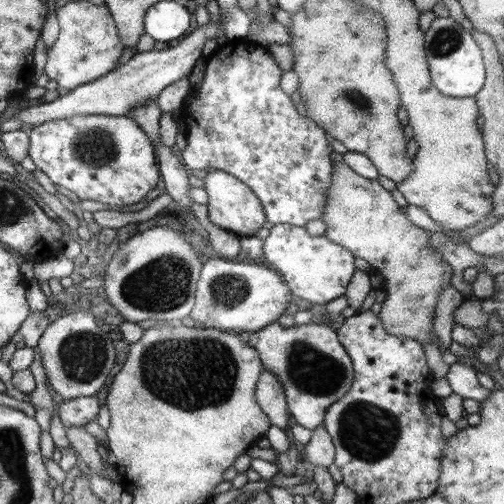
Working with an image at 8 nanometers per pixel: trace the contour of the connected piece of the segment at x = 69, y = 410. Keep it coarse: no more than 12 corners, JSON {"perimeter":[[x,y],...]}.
{"perimeter":[[95,395],[59,404],[64,429],[83,427],[95,420],[99,406]]}

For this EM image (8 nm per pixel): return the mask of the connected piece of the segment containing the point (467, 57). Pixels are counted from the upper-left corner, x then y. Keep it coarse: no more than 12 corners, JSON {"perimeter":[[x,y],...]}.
{"perimeter":[[451,18],[424,32],[433,87],[471,98],[483,87],[477,44]]}

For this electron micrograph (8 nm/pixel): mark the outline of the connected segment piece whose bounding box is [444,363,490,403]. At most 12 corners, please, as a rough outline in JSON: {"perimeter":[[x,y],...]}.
{"perimeter":[[453,363],[444,376],[453,394],[480,403],[489,396],[476,370]]}

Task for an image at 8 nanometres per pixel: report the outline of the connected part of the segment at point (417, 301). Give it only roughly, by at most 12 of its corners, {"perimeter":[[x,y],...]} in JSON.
{"perimeter":[[333,163],[327,240],[381,274],[389,335],[433,343],[452,268],[376,180]]}

